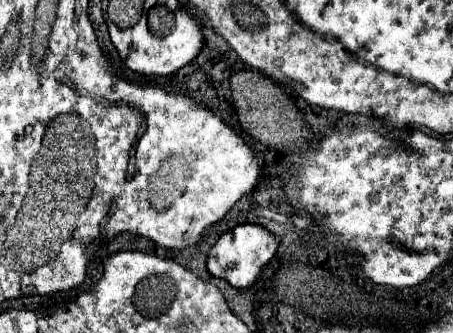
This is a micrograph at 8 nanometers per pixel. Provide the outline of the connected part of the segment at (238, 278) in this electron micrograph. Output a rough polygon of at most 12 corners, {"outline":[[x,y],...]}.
{"outline":[[258,224],[222,234],[208,270],[236,288],[256,282],[278,250]]}

